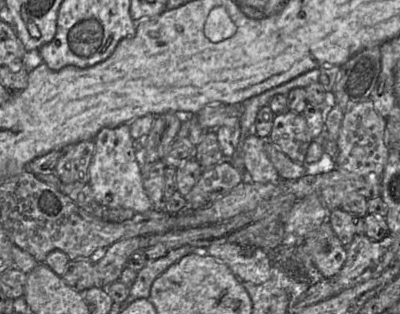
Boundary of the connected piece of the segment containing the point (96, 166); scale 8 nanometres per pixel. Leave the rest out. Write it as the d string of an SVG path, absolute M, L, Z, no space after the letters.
M122 124L115 128L102 128L94 138L94 145L95 149L88 171L88 184L95 200L110 209L130 209L136 214L154 209L143 186L141 160L133 147L129 125Z

